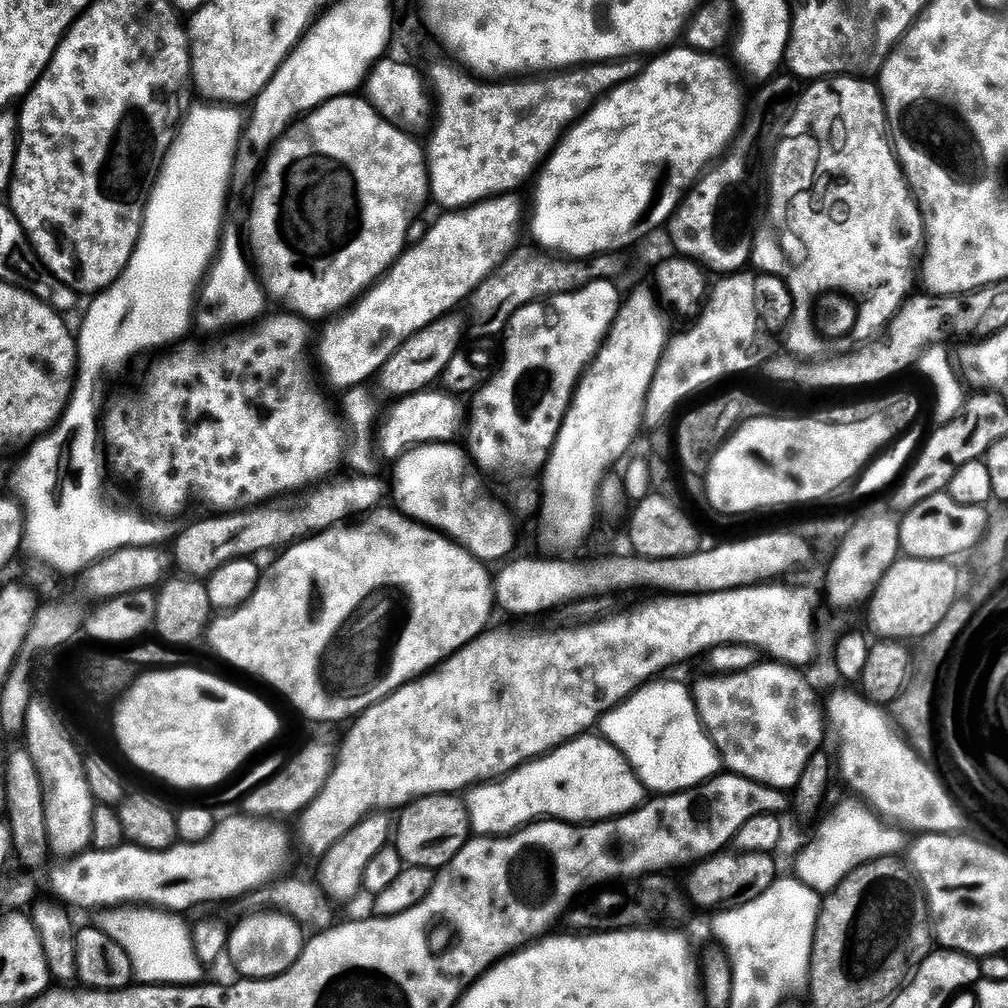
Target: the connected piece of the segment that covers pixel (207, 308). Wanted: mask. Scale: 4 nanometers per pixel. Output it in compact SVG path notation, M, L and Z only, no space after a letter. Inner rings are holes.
M231 230L223 233L218 255L208 269L208 275L198 293L198 311L194 320L197 325L209 328L209 333L216 334L235 326L246 326L257 321L264 313L266 293L260 283L249 257L246 255L242 236Z

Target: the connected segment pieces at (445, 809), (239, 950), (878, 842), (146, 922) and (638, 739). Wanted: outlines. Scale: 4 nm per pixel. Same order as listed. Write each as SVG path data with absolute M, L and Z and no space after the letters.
M456 794L426 796L407 805L394 824L394 847L405 865L413 868L444 868L468 845L472 827L465 801Z
M279 910L262 911L266 912L242 921L228 934L227 959L232 959L241 977L250 980L269 980L271 976L280 976L290 970L306 943L305 929L291 916Z
M855 803L840 804L824 821L821 819L816 837L801 850L796 860L795 879L816 892L833 892L855 868L861 868L871 860L881 860L884 856L896 856L904 848L905 833L899 827L885 822L871 807Z
M117 906L101 911L96 920L130 958L133 979L140 984L197 984L203 981L203 964L195 954L191 929L175 913L147 906Z
M656 678L642 685L617 708L610 709L602 716L598 725L601 737L613 744L621 754L628 752L625 758L645 789L652 794L671 794L699 788L701 784L707 784L711 777L721 775L722 772L720 751L716 749L716 744L708 737L708 732L700 721L689 685L664 679L668 678Z

